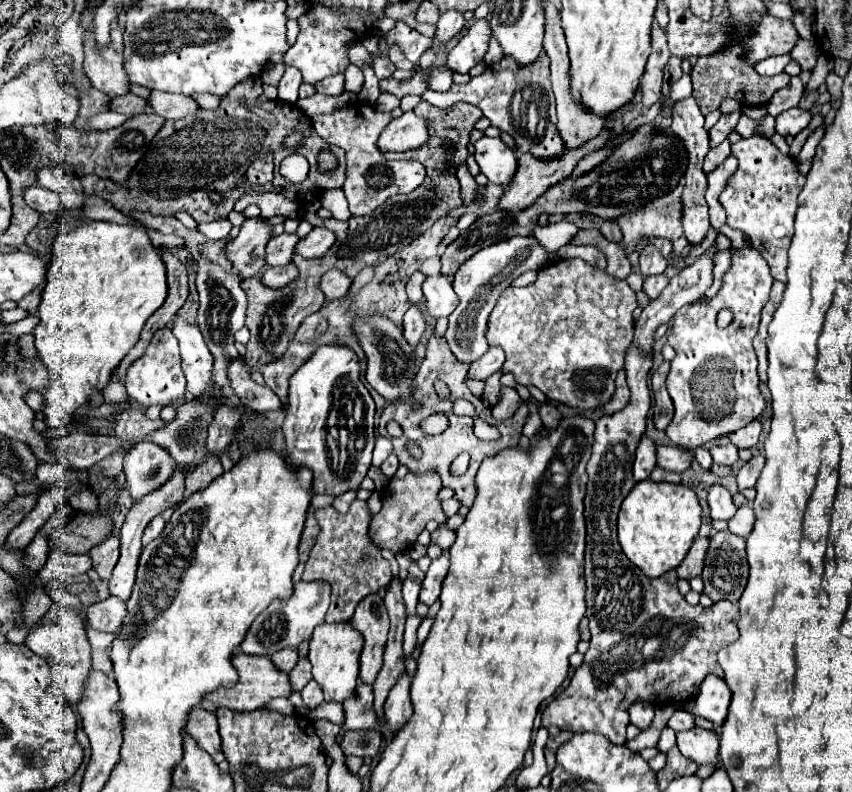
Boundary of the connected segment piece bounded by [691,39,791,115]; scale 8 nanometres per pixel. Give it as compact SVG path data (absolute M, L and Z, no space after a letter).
M735 39L725 51L709 55L709 57L699 57L697 63L691 69L691 79L693 79L693 97L697 105L701 107L701 113L707 115L715 111L725 97L731 97L739 101L743 107L747 105L767 105L769 99L773 97L775 91L783 89L789 85L789 75L779 73L775 77L761 77L753 65L749 65L743 57L743 45L739 39Z

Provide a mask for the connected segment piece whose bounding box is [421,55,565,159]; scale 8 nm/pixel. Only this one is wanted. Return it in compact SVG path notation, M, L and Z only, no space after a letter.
M541 55L533 65L527 67L517 65L511 57L503 57L499 63L487 65L487 69L481 75L471 77L469 83L453 85L445 93L427 89L421 95L421 99L439 109L449 109L459 101L479 107L483 111L483 117L487 117L493 127L507 131L515 139L517 153L531 153L537 159L553 159L561 157L561 151L565 151L563 141L555 127L557 115L553 105L547 55Z

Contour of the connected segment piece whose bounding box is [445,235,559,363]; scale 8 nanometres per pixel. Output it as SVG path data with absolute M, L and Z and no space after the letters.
M515 235L477 251L469 261L465 261L465 265L461 265L453 279L453 289L459 295L461 303L449 315L449 329L445 333L447 345L459 363L473 363L487 353L487 319L503 289L507 289L513 283L513 279L517 279L521 273L529 269L543 269L555 263L557 259L559 257L555 253L547 253L533 235Z

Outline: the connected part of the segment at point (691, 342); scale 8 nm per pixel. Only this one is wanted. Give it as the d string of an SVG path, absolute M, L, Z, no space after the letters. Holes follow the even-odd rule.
M731 249L731 267L723 275L719 293L707 303L689 303L673 315L667 343L675 349L675 359L667 375L667 389L675 403L675 417L665 433L675 445L693 449L731 435L757 419L765 409L751 341L757 335L759 315L769 301L771 285L769 265L757 249ZM721 309L733 313L733 321L725 329L717 327L717 313Z

